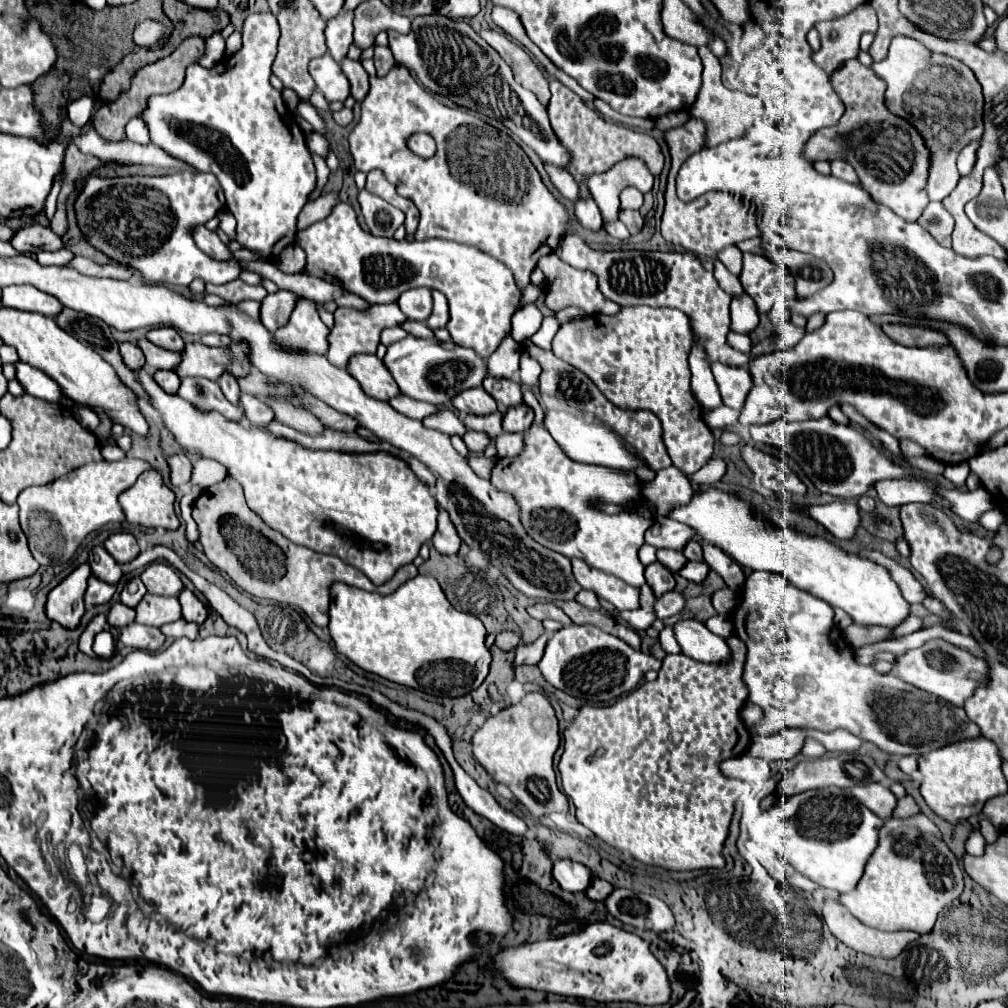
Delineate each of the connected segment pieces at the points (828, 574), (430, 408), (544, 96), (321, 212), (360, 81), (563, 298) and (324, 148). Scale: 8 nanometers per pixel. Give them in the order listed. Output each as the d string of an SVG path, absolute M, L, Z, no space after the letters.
M705 488L687 506L675 508L671 518L695 528L705 542L719 546L739 564L751 570L779 572L797 588L825 600L833 608L845 610L859 626L885 626L891 630L909 616L911 606L885 568L843 552L821 536L805 536L787 526L773 528L757 518L751 512L751 506L733 494Z
M395 396L389 400L389 404L403 416L409 416L409 418L427 418L431 414L437 412L437 406L433 404L427 404L427 402L417 402L417 400L411 400L407 396Z
M481 30L481 38L483 38L493 50L497 50L497 52L501 54L501 58L511 66L515 80L517 80L523 88L531 90L531 92L539 98L539 102L541 102L543 106L547 106L547 102L549 102L549 98L551 98L549 84L547 84L547 80L543 78L543 74L541 74L541 70L537 68L537 64L531 60L531 56L529 56L519 44L511 42L511 40L509 40L505 34L501 34L501 32Z
M325 194L325 196L319 196L317 200L305 204L301 214L297 216L297 230L303 230L309 224L313 224L315 220L321 220L323 216L327 216L327 212L331 212L331 208L335 204L337 204L337 194Z
M345 58L341 62L341 68L343 68L343 74L347 76L347 80L351 82L351 96L357 102L361 102L369 92L369 76L367 76L367 72L363 70L361 62L349 60L349 58Z
M555 254L543 256L537 264L537 268L547 276L547 286L545 286L545 304L549 308L565 308L565 306L581 307L588 315L591 314L615 314L621 308L615 306L613 302L609 302L597 288L597 280L595 274L591 272L581 272L575 270L573 266L565 264L563 260L559 260Z
M313 131L307 138L306 144L311 153L326 159L329 150L329 142L322 135Z

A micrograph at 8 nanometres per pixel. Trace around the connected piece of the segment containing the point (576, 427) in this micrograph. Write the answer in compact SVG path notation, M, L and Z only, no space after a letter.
M545 410L545 428L553 436L553 440L559 444L559 448L575 462L583 464L599 464L619 470L633 470L639 466L639 460L635 460L627 450L625 442L613 434L603 424L597 424L593 420L587 420L585 416L577 416L569 410Z

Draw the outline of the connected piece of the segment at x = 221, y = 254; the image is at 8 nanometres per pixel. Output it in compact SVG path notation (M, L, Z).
M205 226L197 228L195 242L197 242L197 248L213 260L233 260L233 254L229 252L229 248L219 240L215 232L209 232Z

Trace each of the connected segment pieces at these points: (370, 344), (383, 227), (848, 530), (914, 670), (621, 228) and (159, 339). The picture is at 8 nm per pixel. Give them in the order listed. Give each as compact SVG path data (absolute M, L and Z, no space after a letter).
M373 304L367 312L355 312L353 308L337 308L335 310L335 326L327 336L329 350L327 350L327 360L339 368L345 368L349 356L353 354L375 354L379 346L379 332L387 326L397 326L401 324L403 312L399 306L393 304Z
M365 190L359 192L359 204L361 204L365 224L369 226L371 234L375 234L375 236L391 238L405 220L405 214L399 208L387 204L379 196L369 194Z
M831 502L825 506L805 506L803 512L839 540L853 540L859 528L859 508L853 502Z
M931 640L921 648L907 650L895 660L895 676L903 682L921 688L937 698L943 698L955 706L963 706L963 700L973 694L975 688L987 684L987 664L983 658L975 658L969 652L955 648L943 640Z
M617 220L615 224L607 224L605 230L607 230L607 234L611 234L611 236L617 238L617 240L625 240L625 238L629 238L629 230L627 230L625 224L619 222L619 220Z
M155 328L147 332L147 340L153 342L159 348L171 350L171 352L181 352L183 350L183 340L173 328Z

